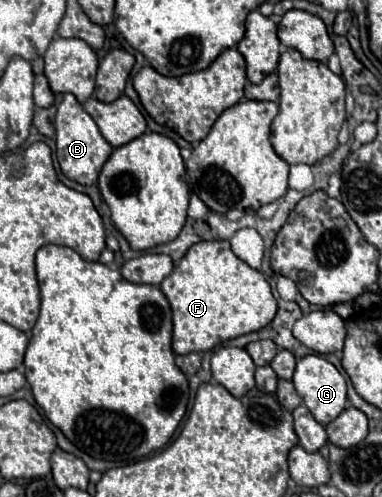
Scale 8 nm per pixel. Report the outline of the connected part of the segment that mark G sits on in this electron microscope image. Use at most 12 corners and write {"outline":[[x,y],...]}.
{"outline":[[319,355],[297,361],[293,385],[321,425],[347,407],[347,381]]}

